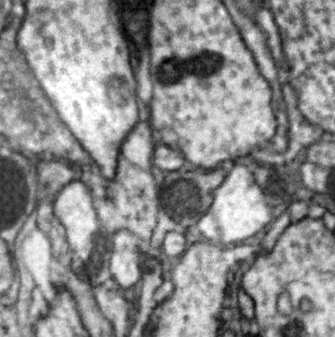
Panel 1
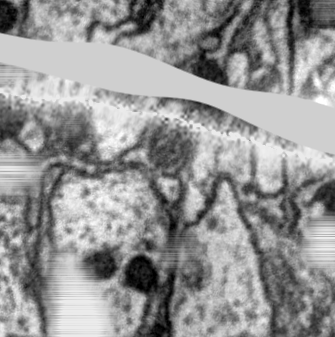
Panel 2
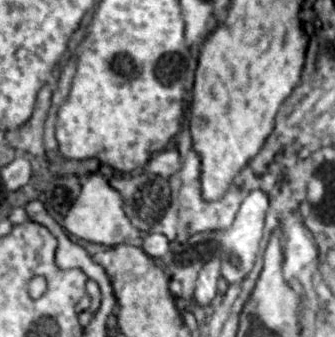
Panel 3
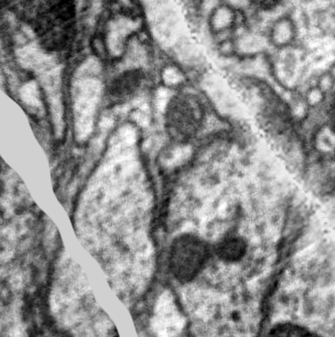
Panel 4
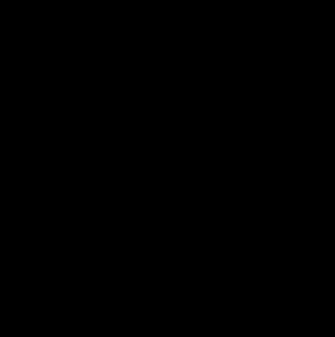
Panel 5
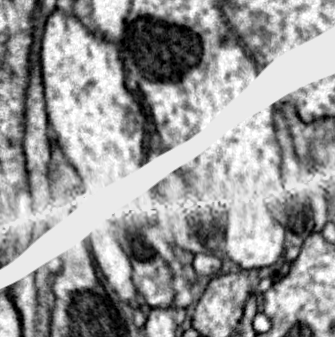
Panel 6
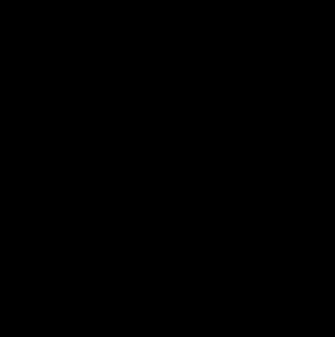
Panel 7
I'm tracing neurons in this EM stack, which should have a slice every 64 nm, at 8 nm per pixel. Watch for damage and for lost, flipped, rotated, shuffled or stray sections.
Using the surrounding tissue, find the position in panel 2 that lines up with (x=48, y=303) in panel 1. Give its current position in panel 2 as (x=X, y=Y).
(x=321, y=61)

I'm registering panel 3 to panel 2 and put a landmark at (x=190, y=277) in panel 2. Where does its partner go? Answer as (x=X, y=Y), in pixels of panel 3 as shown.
(x=215, y=87)

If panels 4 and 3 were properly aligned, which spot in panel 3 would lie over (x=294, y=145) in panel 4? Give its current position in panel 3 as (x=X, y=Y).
(x=45, y=174)

